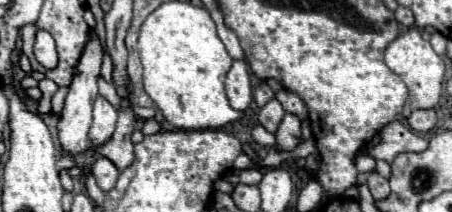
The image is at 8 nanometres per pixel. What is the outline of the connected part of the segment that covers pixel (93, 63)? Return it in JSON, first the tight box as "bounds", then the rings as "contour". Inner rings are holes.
{"bounds":[58,28,104,154],"contour":[[[90,28],[88,30],[88,42],[82,50],[82,58],[78,60],[76,74],[74,74],[74,80],[70,84],[70,90],[68,90],[68,96],[66,96],[66,102],[64,102],[64,110],[62,110],[62,116],[60,116],[60,122],[58,122],[58,134],[60,134],[62,148],[70,154],[80,154],[80,152],[88,150],[88,146],[90,146],[88,128],[90,128],[90,122],[92,122],[92,106],[94,106],[94,100],[98,96],[98,76],[100,76],[102,58],[104,58],[104,48],[98,40],[96,30]]]}

